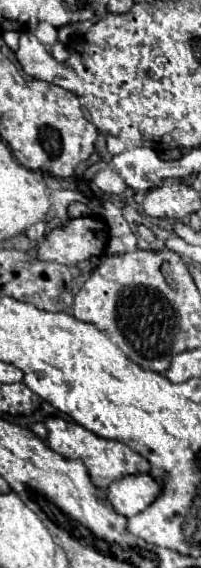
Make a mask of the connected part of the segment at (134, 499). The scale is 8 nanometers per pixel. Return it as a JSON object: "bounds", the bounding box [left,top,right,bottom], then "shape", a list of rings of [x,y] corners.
{"bounds":[107,473,161,517],"shape":[[[137,473],[113,481],[107,489],[111,507],[123,517],[133,517],[151,505],[161,493],[161,483],[149,473]]]}

